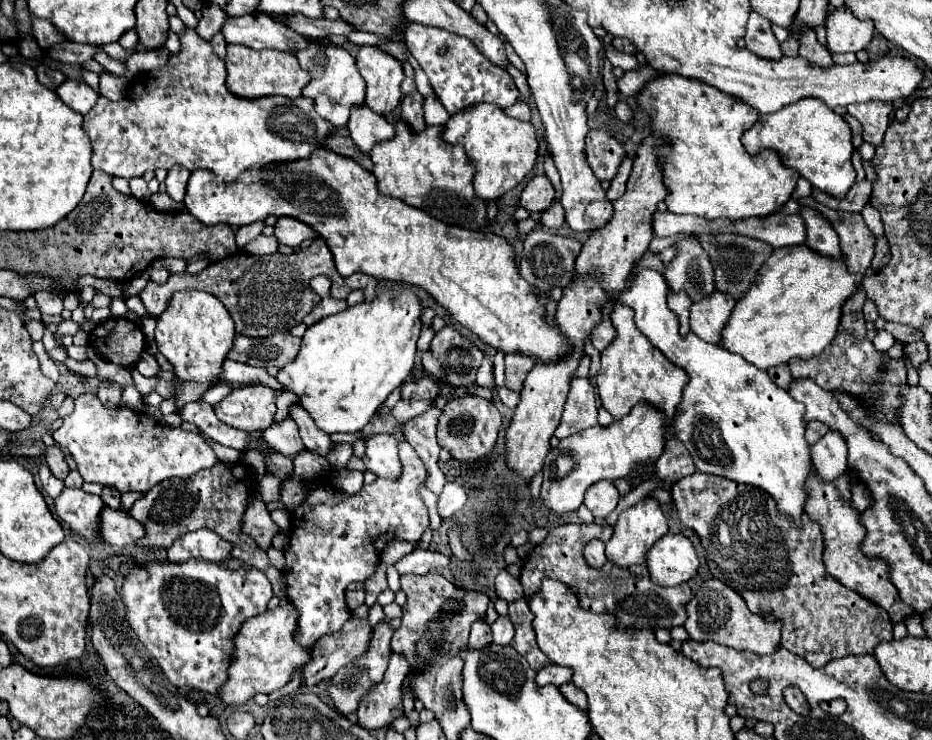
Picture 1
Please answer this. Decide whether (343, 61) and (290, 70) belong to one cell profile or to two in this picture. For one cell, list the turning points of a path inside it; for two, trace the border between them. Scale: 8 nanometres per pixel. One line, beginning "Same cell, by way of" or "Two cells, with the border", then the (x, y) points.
Two cells, with the border (296, 54), (300, 67), (302, 67), (302, 69), (306, 73), (308, 73), (308, 75), (310, 75), (310, 82), (302, 89), (302, 96)

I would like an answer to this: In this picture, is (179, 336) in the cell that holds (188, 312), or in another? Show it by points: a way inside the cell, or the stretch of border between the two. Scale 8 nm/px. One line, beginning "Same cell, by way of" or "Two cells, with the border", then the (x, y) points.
Same cell, by way of (192, 323)

